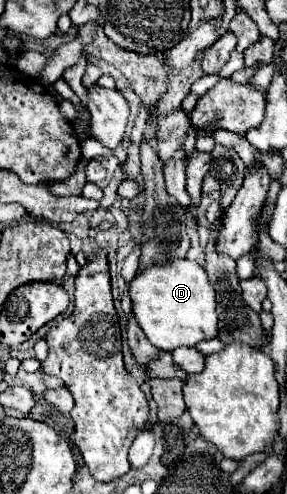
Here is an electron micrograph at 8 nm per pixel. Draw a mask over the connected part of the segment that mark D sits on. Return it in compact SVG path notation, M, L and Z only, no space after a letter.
M168 261L166 265L152 265L138 273L130 283L130 297L132 297L132 311L136 321L146 333L146 339L160 351L172 353L176 347L194 347L200 341L210 341L218 337L218 315L216 315L216 293L210 285L206 271L196 261Z

